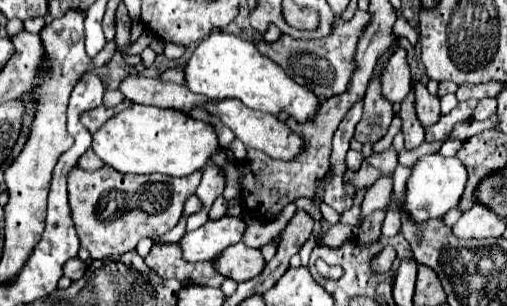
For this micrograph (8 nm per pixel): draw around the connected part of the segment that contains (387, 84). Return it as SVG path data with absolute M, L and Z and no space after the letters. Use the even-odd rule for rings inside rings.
M399 48L387 62L387 68L381 74L381 94L387 100L403 100L411 90L411 74L405 60L407 52Z

